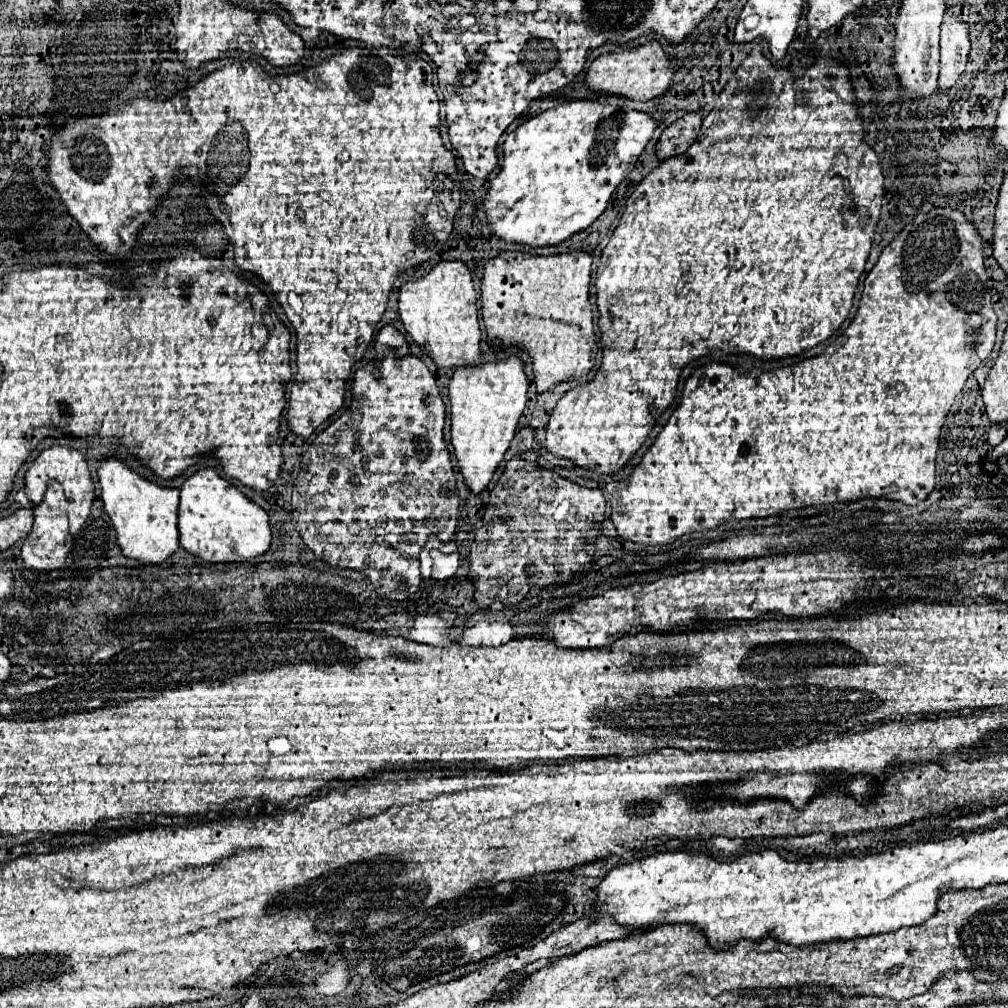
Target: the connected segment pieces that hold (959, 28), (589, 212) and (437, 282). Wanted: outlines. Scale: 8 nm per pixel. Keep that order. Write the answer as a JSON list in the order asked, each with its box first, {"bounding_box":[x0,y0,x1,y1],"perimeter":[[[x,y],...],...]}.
[{"bounding_box":[939,11,969,93],"perimeter":[[[951,11],[945,13],[941,25],[941,71],[939,93],[947,93],[965,71],[969,55],[969,27],[961,23]]]},{"bounding_box":[483,101,655,247],"perimeter":[[[565,101],[555,109],[547,109],[545,113],[531,117],[507,135],[503,143],[501,171],[489,183],[483,205],[493,235],[507,243],[553,247],[571,235],[585,231],[605,211],[613,191],[635,167],[655,127],[655,119],[647,113],[625,111],[611,115],[611,109],[607,105],[599,105],[599,101]]]},{"bounding_box":[399,261,481,371],"perimeter":[[[461,261],[439,263],[423,279],[403,283],[399,291],[399,319],[405,331],[443,371],[481,363],[481,329],[475,297],[471,271]]]}]

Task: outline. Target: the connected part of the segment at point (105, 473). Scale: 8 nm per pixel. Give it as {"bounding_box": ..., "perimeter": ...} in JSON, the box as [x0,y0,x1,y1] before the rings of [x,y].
{"bounding_box":[97,459,179,565],"perimeter":[[[119,459],[99,461],[97,475],[101,485],[103,509],[111,517],[121,553],[125,557],[137,559],[141,565],[163,565],[179,549],[179,533],[177,533],[179,491],[163,489],[153,481],[139,477]]]}

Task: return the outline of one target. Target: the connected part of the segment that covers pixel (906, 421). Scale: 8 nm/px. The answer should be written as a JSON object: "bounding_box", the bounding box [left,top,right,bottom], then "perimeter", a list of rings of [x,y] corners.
{"bounding_box":[605,207,997,545],"perimeter":[[[945,207],[921,213],[905,227],[905,231],[897,235],[897,239],[893,239],[883,249],[879,261],[865,279],[865,289],[855,319],[843,331],[841,339],[837,337],[827,347],[825,355],[811,357],[795,365],[781,367],[777,371],[753,369],[751,373],[741,373],[739,369],[733,369],[723,363],[709,363],[707,367],[695,369],[685,383],[681,405],[675,409],[669,423],[661,429],[657,441],[645,453],[641,463],[633,469],[633,473],[625,481],[605,485],[605,493],[611,503],[611,521],[617,529],[617,535],[625,541],[633,541],[639,545],[669,545],[685,533],[711,531],[723,525],[725,521],[783,515],[785,511],[811,505],[849,503],[861,499],[889,499],[889,501],[901,501],[903,505],[917,505],[925,501],[929,493],[935,489],[935,455],[945,417],[955,397],[961,393],[965,381],[979,365],[987,361],[995,343],[997,315],[991,307],[991,293],[987,287],[989,277],[985,273],[981,249],[983,241],[977,233],[977,227],[969,223],[961,211]]]}

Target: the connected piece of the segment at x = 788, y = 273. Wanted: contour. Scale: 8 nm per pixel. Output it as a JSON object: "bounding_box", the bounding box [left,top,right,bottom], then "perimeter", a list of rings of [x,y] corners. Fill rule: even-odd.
{"bounding_box":[543,51,883,475],"perimeter":[[[755,51],[755,53],[753,53],[751,57],[747,57],[747,59],[743,61],[743,65],[735,71],[735,81],[731,81],[731,85],[729,85],[729,91],[731,91],[729,97],[739,97],[739,101],[741,101],[741,111],[739,111],[739,105],[735,107],[735,103],[733,103],[731,113],[727,113],[727,117],[723,117],[721,111],[711,111],[711,113],[703,119],[703,125],[701,125],[701,139],[697,139],[697,141],[687,149],[687,153],[663,161],[657,169],[653,169],[653,171],[637,185],[637,189],[633,191],[633,195],[627,199],[625,213],[623,213],[623,217],[621,217],[617,229],[613,231],[613,235],[611,235],[611,239],[609,239],[609,245],[603,249],[601,261],[599,261],[599,267],[597,267],[597,279],[595,279],[595,289],[597,289],[597,291],[595,291],[595,297],[597,297],[599,329],[601,331],[601,341],[603,344],[601,366],[594,377],[595,381],[593,381],[593,383],[589,383],[589,385],[585,385],[585,387],[575,387],[575,391],[569,391],[569,393],[565,393],[565,395],[559,399],[559,403],[557,403],[557,407],[555,407],[555,411],[553,411],[553,415],[551,415],[549,423],[547,423],[547,427],[545,427],[547,437],[545,437],[545,443],[543,443],[543,445],[545,445],[547,451],[551,451],[551,453],[553,453],[555,457],[559,457],[559,459],[571,461],[575,467],[583,467],[583,469],[595,471],[595,473],[599,473],[599,475],[615,475],[615,473],[619,473],[621,467],[625,467],[625,465],[629,463],[629,459],[639,451],[639,447],[645,443],[647,435],[649,435],[651,429],[655,427],[655,423],[657,423],[657,419],[661,417],[661,413],[675,401],[679,373],[681,373],[681,369],[683,369],[685,365],[689,365],[691,361],[695,361],[695,359],[699,359],[699,357],[705,357],[709,351],[715,351],[715,349],[725,351],[725,353],[729,353],[729,355],[733,355],[733,353],[751,355],[751,357],[757,357],[757,359],[761,359],[761,361],[775,361],[775,359],[795,357],[795,355],[799,355],[801,351],[807,351],[807,349],[811,349],[811,347],[817,347],[819,343],[823,343],[825,339],[829,339],[829,337],[843,325],[843,321],[845,321],[845,319],[849,317],[849,313],[851,313],[855,289],[857,289],[859,277],[861,277],[861,273],[863,273],[863,269],[865,269],[865,261],[867,261],[869,251],[871,251],[871,241],[873,241],[873,235],[875,235],[875,225],[877,225],[877,221],[879,221],[879,211],[881,211],[881,201],[883,201],[883,173],[881,173],[881,163],[879,163],[877,155],[871,151],[871,147],[863,143],[863,127],[861,127],[861,119],[857,117],[859,107],[857,107],[855,101],[853,101],[855,95],[853,95],[853,87],[851,87],[851,83],[849,83],[847,73],[849,73],[849,71],[847,71],[847,67],[843,67],[843,65],[825,63],[825,65],[813,65],[813,67],[809,67],[809,69],[805,71],[805,75],[803,75],[801,79],[793,79],[791,73],[789,73],[787,69],[775,69],[775,67],[771,67],[769,59],[765,59],[765,57],[761,55],[761,51]],[[753,99],[763,101],[763,103],[761,103],[763,107],[761,107],[761,105],[755,107],[755,105],[751,103]],[[729,115],[735,119],[735,121],[733,121],[733,129],[723,127],[723,125],[727,123],[727,119],[731,119]]]}

